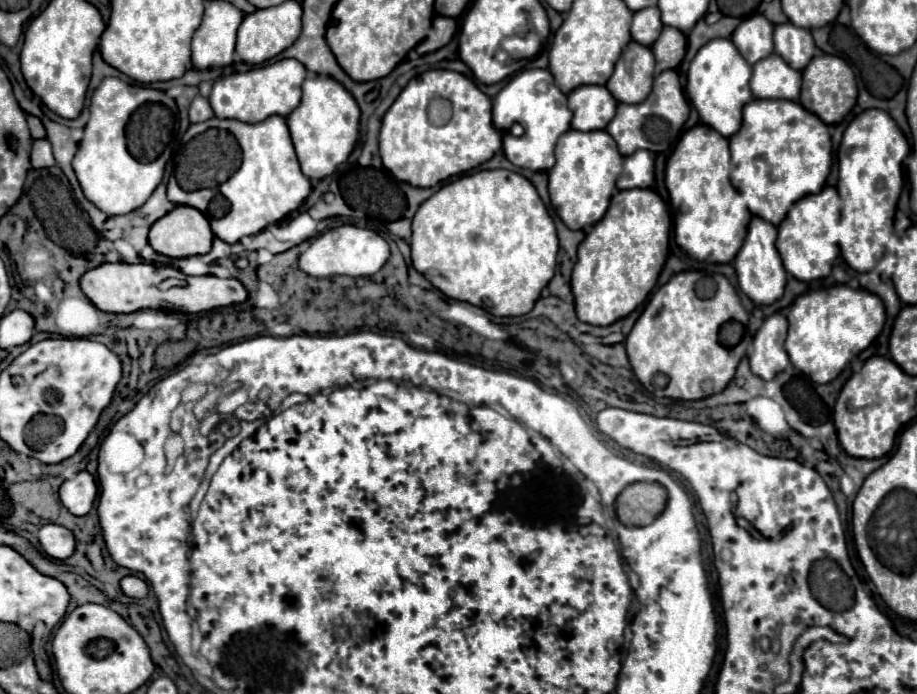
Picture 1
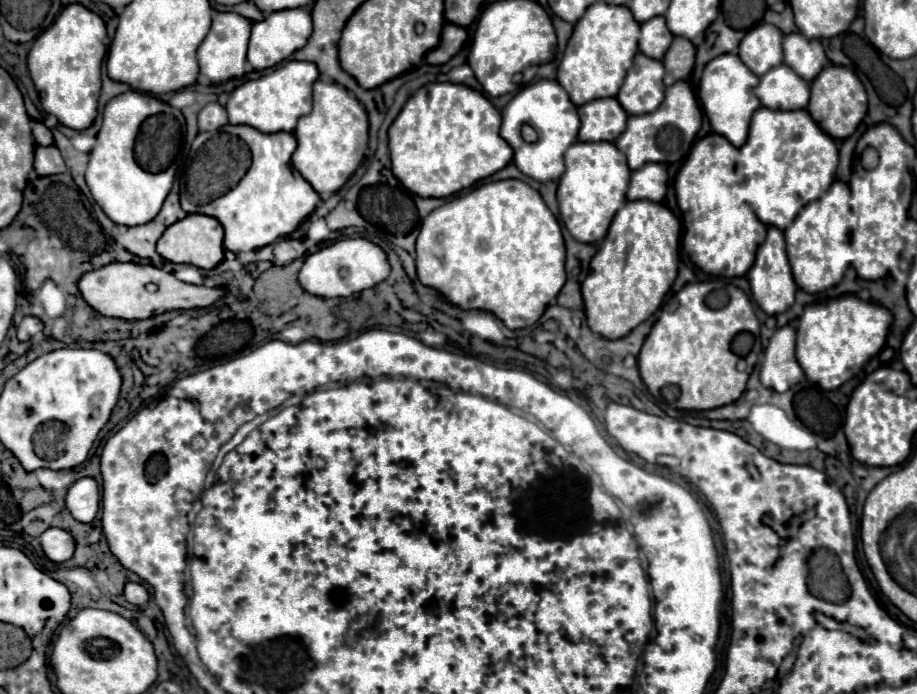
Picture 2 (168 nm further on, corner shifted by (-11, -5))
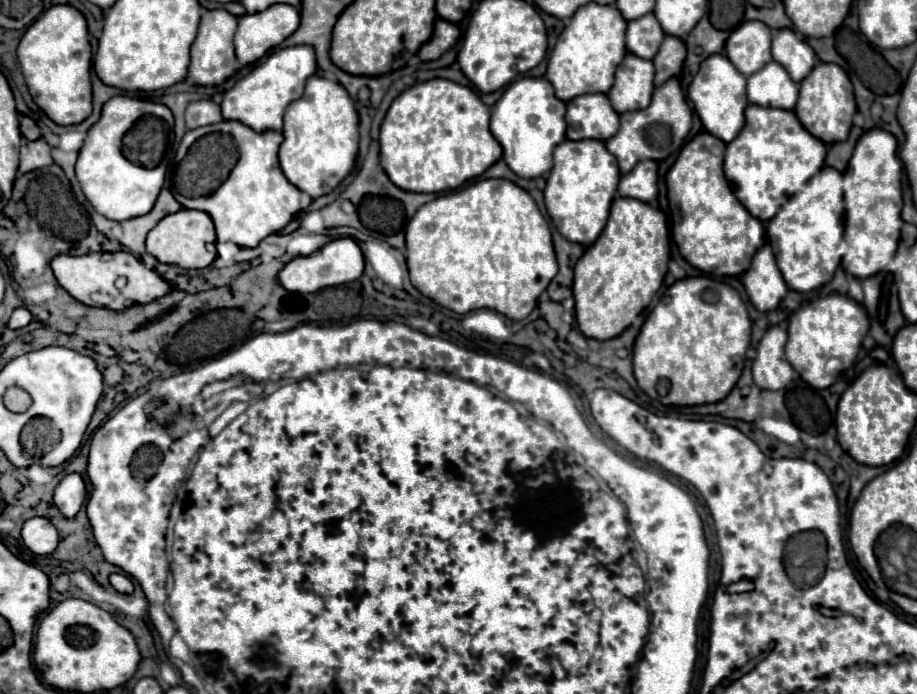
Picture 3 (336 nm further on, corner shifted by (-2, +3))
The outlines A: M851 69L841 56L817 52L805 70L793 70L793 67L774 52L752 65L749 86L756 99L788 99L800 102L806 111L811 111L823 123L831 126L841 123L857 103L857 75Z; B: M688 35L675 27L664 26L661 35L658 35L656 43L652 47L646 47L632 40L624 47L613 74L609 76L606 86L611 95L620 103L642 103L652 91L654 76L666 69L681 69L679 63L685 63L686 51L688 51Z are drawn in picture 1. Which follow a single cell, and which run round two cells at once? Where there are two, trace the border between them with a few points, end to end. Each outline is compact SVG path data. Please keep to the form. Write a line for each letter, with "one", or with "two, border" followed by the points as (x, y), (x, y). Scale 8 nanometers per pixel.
A: two, border (802, 71), (799, 91), (800, 101)
B: two, border (651, 47), (655, 62), (653, 65), (654, 75)

